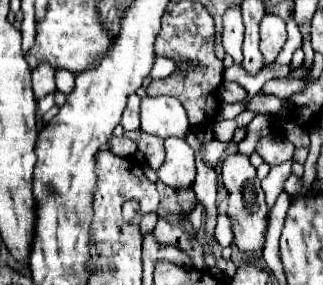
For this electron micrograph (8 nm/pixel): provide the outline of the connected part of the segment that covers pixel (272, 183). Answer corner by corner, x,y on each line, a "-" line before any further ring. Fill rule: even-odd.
285,161
281,165
271,165
269,175
261,181
261,187
263,187
265,195
267,195
267,205
269,207
273,207
277,195
283,191
283,185
285,185
287,177
291,175
291,163
293,161

